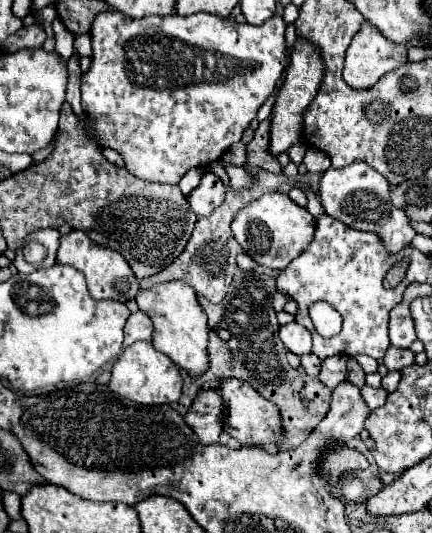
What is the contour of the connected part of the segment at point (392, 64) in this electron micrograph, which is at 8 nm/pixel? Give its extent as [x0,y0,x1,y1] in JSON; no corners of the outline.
[343,24,407,88]

